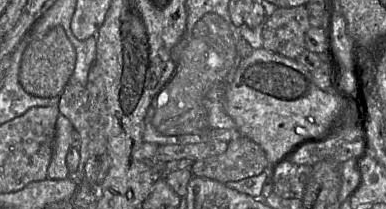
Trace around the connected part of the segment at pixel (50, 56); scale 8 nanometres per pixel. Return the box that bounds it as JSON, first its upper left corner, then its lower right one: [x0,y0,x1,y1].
[19,26,76,98]

